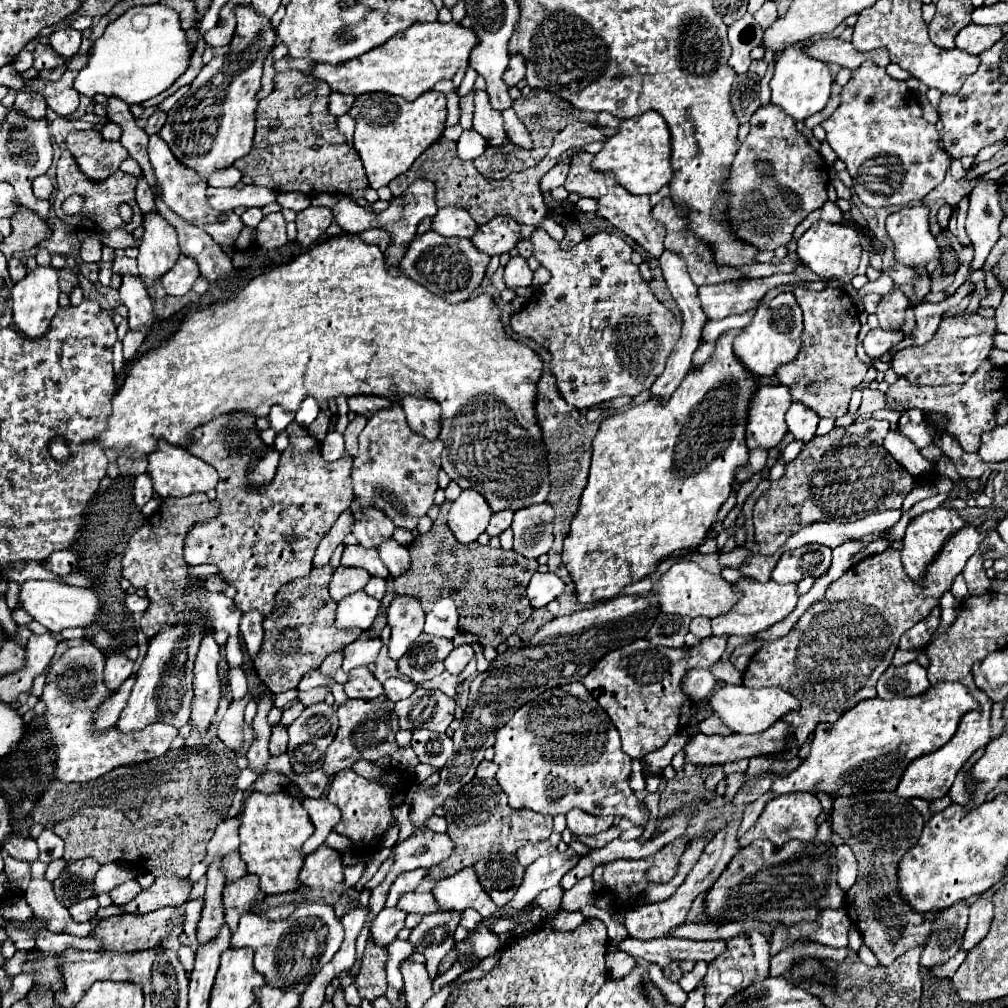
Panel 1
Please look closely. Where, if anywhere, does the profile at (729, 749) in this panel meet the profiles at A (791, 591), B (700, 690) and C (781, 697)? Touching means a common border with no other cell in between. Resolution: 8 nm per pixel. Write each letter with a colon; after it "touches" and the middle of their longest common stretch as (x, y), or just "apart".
A: apart
B: apart
C: touches (760, 731)

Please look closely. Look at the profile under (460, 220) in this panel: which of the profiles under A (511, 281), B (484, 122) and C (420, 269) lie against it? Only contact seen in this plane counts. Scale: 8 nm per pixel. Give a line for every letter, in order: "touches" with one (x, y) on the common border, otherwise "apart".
A: apart
B: apart
C: touches (449, 236)

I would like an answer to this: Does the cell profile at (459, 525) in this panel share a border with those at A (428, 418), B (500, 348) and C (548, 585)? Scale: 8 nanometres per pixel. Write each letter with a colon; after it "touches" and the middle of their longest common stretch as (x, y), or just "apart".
A: apart
B: touches (481, 495)
C: apart

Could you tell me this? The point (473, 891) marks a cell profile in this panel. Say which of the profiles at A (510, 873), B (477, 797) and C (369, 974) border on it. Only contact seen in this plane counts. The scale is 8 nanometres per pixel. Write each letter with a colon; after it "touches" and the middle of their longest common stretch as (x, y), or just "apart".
A: touches (483, 888)
B: touches (454, 873)
C: apart

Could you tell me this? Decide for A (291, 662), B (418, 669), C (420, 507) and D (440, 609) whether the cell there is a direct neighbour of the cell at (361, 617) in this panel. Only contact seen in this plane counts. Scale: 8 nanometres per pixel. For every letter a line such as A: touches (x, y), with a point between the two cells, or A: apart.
A: touches (340, 627)
B: apart
C: apart
D: apart

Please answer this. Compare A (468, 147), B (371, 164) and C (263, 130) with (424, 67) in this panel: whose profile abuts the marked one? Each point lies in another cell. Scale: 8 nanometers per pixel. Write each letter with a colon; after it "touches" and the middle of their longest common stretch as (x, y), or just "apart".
A: apart
B: touches (394, 94)
C: touches (321, 80)

